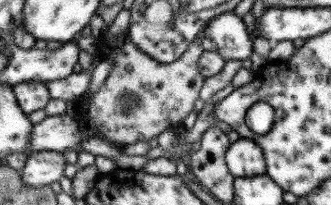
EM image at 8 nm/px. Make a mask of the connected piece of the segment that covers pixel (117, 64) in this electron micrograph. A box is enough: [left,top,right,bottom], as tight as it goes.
[74,29,205,147]

